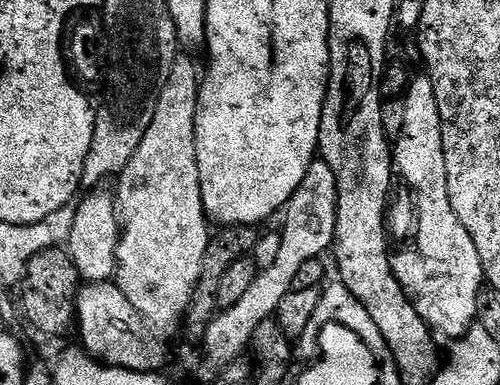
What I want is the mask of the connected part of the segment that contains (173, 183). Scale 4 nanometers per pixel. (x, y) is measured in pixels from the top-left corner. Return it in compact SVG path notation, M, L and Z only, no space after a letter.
M184 54L177 55L174 66L170 66L170 78L166 78L166 86L162 86L160 97L158 98L158 110L154 110L154 118L150 121L150 130L146 130L146 138L142 138L142 146L130 158L126 170L120 173L118 183L120 183L120 196L118 195L118 215L122 221L122 231L120 233L120 245L116 247L116 275L114 283L120 287L122 294L130 298L130 306L138 310L140 315L148 321L153 329L160 328L180 328L184 314L188 311L194 290L200 281L202 274L202 258L206 258L206 246L210 239L210 221L204 214L204 203L202 202L202 190L200 189L200 171L198 170L198 154L196 153L196 107L200 97L200 86L202 83L201 73L196 73L196 64L190 57Z

